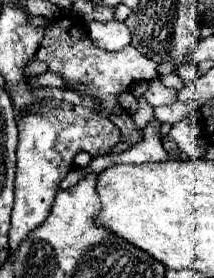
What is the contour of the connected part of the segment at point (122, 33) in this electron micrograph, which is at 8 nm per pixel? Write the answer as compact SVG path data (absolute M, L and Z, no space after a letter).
M91 20L87 22L87 28L93 44L103 50L121 50L131 42L129 28L125 26L125 22L119 20L109 20L109 22Z

